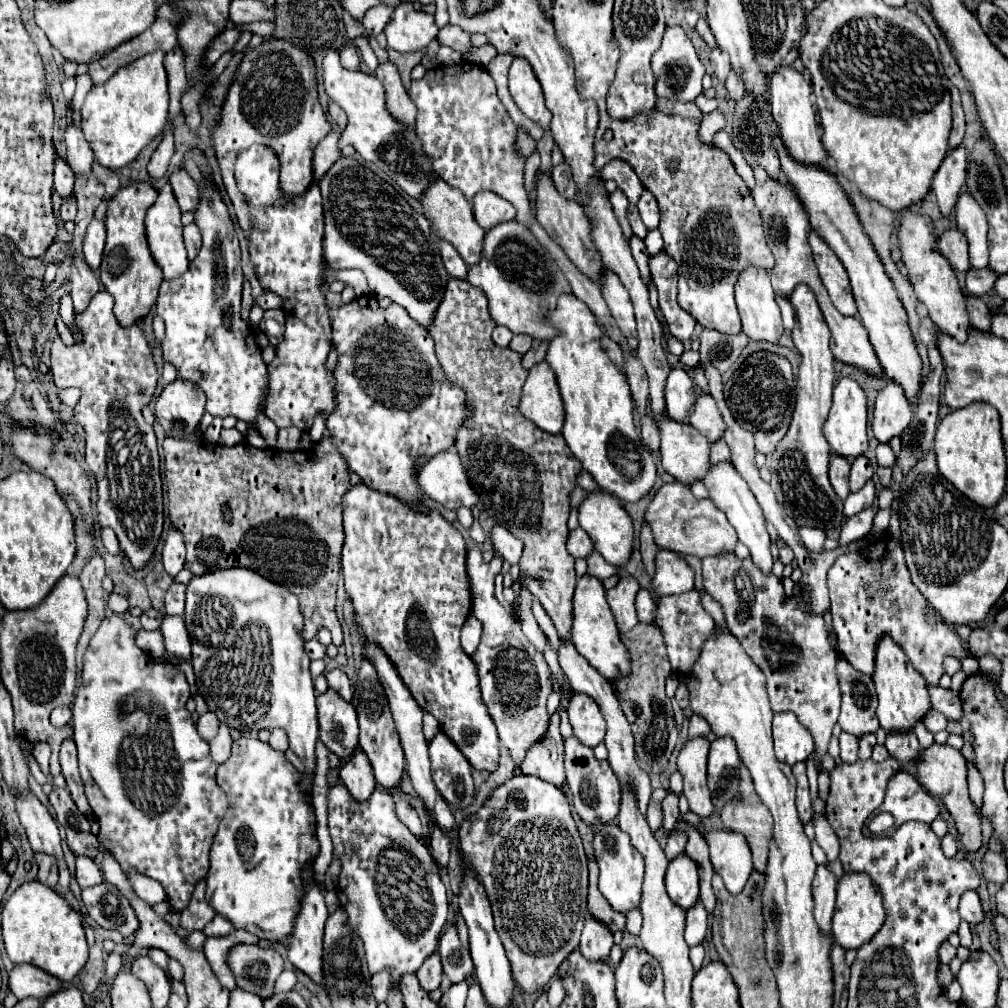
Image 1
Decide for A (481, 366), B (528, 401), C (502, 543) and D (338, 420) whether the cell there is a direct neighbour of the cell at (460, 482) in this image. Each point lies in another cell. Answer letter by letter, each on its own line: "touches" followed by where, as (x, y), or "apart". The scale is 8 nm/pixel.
A: touches (466, 475)
B: apart
C: apart
D: touches (422, 464)

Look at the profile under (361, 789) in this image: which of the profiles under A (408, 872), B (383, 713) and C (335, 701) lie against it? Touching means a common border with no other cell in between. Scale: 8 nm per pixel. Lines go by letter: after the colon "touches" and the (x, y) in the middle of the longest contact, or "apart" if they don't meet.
A: touches (351, 794)
B: touches (370, 764)
C: touches (350, 757)

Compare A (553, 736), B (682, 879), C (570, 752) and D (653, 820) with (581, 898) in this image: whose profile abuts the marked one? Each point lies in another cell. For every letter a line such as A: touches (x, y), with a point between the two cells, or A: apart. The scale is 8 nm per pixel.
A: touches (538, 777)
B: apart
C: touches (570, 802)
D: apart

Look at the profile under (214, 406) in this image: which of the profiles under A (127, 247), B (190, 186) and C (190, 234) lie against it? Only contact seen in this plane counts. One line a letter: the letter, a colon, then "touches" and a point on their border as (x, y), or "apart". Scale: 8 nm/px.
A: touches (157, 295)
B: touches (199, 200)
C: touches (200, 241)

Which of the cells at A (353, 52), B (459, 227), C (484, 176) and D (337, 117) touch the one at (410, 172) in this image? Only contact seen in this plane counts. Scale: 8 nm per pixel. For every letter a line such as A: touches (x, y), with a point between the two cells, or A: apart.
A: touches (344, 65)
B: touches (427, 187)
C: touches (424, 153)
D: touches (341, 110)

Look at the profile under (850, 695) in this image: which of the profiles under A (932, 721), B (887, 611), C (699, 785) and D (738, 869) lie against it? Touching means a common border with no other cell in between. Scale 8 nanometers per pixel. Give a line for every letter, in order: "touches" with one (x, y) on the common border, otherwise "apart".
A: apart
B: touches (851, 663)
C: apart
D: apart

